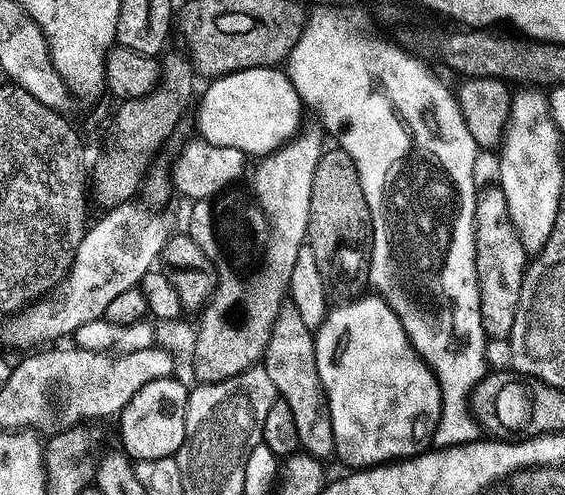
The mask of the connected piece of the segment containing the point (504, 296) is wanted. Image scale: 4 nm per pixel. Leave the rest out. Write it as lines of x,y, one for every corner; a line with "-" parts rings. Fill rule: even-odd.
493,185
481,192
478,196
478,271
480,293
483,305
483,327
491,340
509,337
514,331
514,324
518,321
518,309
522,305
522,282
526,279
528,270
528,254
522,244
522,235
510,222
508,205
505,193
498,185

